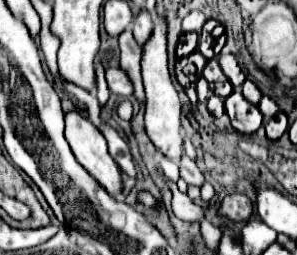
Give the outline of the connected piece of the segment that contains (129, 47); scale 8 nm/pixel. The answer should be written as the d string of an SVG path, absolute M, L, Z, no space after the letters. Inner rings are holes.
M127 28L121 36L119 36L119 48L121 48L121 68L127 72L127 76L131 78L133 84L133 96L143 104L145 102L145 94L143 94L143 84L141 84L141 46L137 44L137 40L131 34L131 28Z

